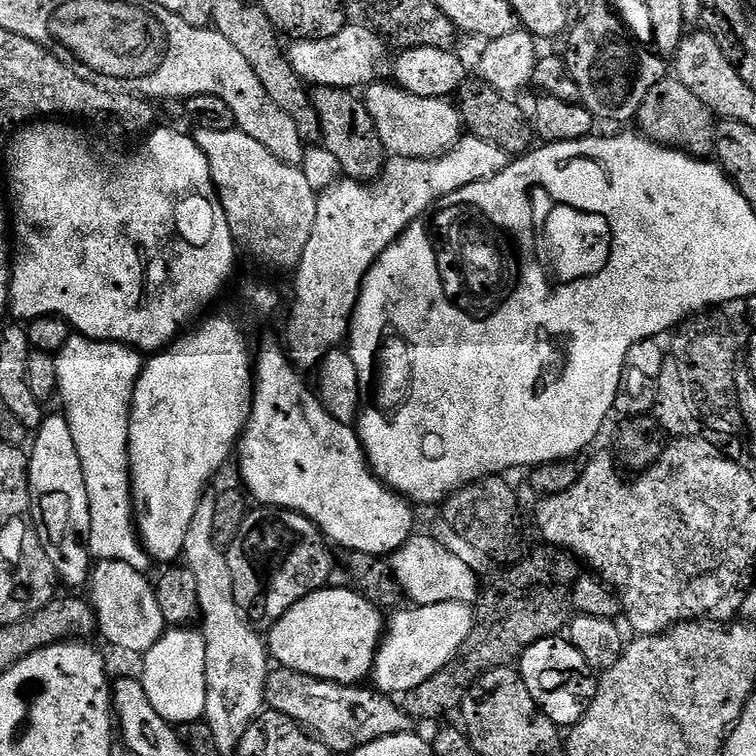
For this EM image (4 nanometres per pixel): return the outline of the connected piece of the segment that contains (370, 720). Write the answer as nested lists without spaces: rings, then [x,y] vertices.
[[[276,670],[269,675],[268,685],[264,688],[264,699],[271,711],[288,716],[295,724],[307,730],[317,740],[321,740],[328,747],[329,753],[350,754],[354,749],[386,738],[390,734],[389,697],[376,690],[367,692],[360,687],[331,684],[287,670]]]

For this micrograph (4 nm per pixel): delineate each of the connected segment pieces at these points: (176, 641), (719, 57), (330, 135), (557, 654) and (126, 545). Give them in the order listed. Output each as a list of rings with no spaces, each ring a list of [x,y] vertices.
[[[191,628],[167,629],[162,639],[143,655],[144,670],[140,681],[150,704],[164,721],[173,726],[197,722],[206,706],[206,646],[201,631]]]
[[[707,30],[699,31],[692,33],[689,31],[680,44],[674,48],[674,54],[676,54],[675,79],[680,80],[682,86],[686,86],[686,90],[693,92],[706,105],[709,113],[716,115],[717,112],[720,116],[732,116],[728,118],[739,117],[736,115],[747,106],[748,99],[753,99],[754,94],[750,86],[742,82],[730,58],[722,54],[722,46],[718,46],[712,33]]]
[[[316,88],[311,93],[320,123],[322,147],[340,163],[339,171],[344,171],[347,179],[370,182],[384,171],[386,153],[376,137],[376,127],[372,125],[367,104],[352,96],[355,95],[351,91],[342,88]]]
[[[533,639],[526,651],[519,653],[518,671],[533,702],[540,707],[546,718],[558,726],[578,723],[584,711],[596,696],[597,677],[586,658],[572,645],[571,639]]]
[[[72,334],[60,345],[55,357],[58,400],[64,403],[62,415],[85,472],[92,526],[91,551],[96,552],[101,561],[117,560],[143,569],[150,557],[142,547],[134,523],[128,470],[128,414],[132,391],[140,377],[141,353],[123,344]]]

